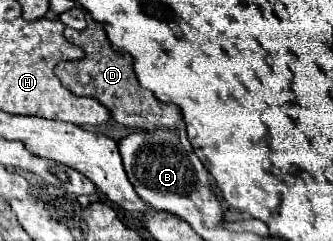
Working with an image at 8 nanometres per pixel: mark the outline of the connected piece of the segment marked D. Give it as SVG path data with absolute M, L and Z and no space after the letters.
M89 19L83 31L75 31L65 27L65 37L85 51L85 57L79 61L63 61L55 67L55 75L61 85L69 89L73 95L95 97L101 105L105 105L111 117L125 127L139 129L175 129L181 121L181 109L173 103L161 103L149 89L143 89L133 73L133 57L129 53L119 53L111 47L103 25Z

